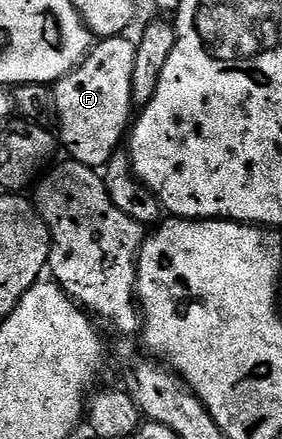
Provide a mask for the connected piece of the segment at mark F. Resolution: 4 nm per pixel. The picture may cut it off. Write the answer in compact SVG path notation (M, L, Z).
M124 35L101 39L87 57L54 85L58 139L68 146L73 160L87 167L102 169L115 151L121 150L134 119L132 82L136 43Z

